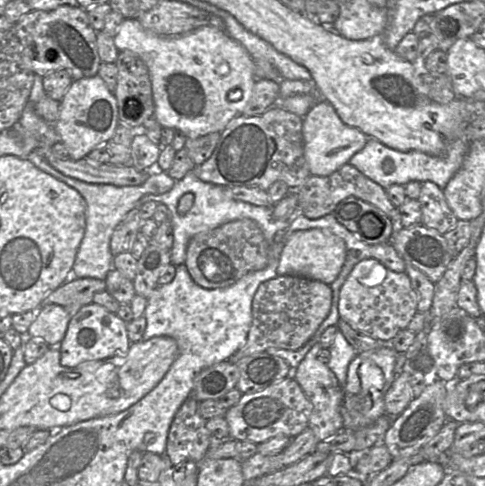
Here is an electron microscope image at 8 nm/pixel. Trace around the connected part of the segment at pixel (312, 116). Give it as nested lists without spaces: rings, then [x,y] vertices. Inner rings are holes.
[[[321,99],[303,118],[303,140],[310,174],[323,177],[348,164],[351,157],[366,145],[369,138],[357,128],[346,125],[334,107]]]

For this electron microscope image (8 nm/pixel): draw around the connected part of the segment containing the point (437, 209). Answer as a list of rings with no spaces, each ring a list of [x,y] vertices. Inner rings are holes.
[[[424,182],[418,200],[422,211],[421,223],[426,227],[443,235],[458,222],[458,218],[447,203],[443,189],[435,183]]]

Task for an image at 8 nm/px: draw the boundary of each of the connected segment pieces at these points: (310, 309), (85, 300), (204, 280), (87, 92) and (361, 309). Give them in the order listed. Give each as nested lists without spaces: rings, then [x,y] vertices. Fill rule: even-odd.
[[[277,276],[262,283],[252,302],[252,323],[245,345],[227,361],[237,364],[244,357],[269,348],[300,349],[317,331],[332,306],[330,285],[301,276]]]
[[[95,278],[76,279],[70,283],[64,283],[49,294],[43,300],[41,307],[57,304],[74,315],[81,307],[93,302],[94,295],[102,291],[106,291],[105,280]]]
[[[248,218],[234,220],[196,234],[187,246],[186,266],[190,276],[206,289],[227,288],[245,275],[269,263],[269,246],[258,224]]]
[[[98,76],[73,80],[60,103],[55,131],[72,160],[81,160],[94,149],[112,141],[119,125],[117,100]]]
[[[365,259],[358,262],[340,288],[338,300],[340,318],[347,322],[358,333],[370,338],[390,342],[403,330],[408,329],[417,311],[417,295],[411,286],[405,272],[396,272],[388,269],[376,259]]]

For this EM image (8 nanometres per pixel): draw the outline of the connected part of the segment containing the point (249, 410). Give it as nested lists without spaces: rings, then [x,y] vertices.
[[[286,377],[266,389],[242,395],[240,401],[227,410],[225,419],[229,425],[230,438],[256,445],[278,436],[295,438],[309,425],[311,404],[299,384]]]

